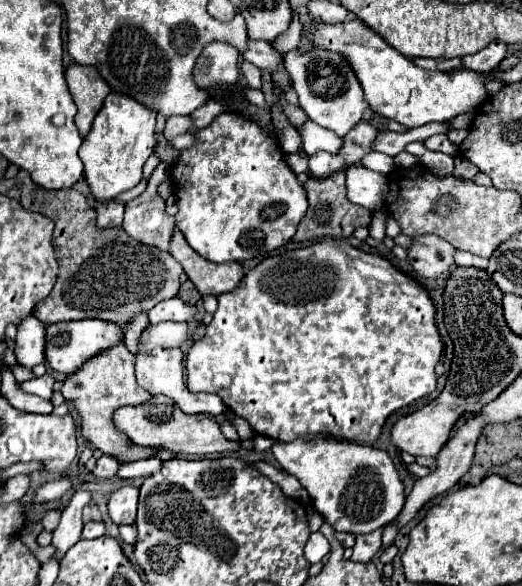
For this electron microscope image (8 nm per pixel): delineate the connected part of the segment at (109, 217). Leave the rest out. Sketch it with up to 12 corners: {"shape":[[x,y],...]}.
{"shape":[[121,201],[95,203],[99,227],[121,227]]}

